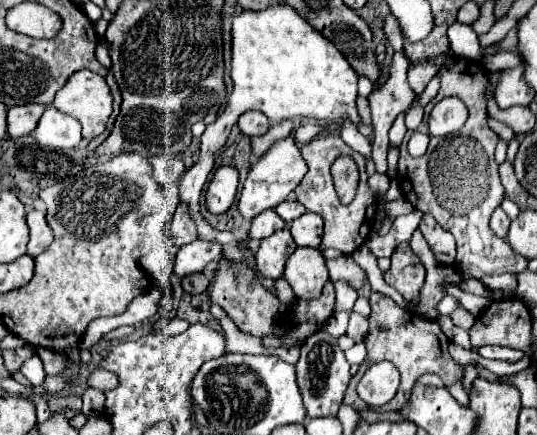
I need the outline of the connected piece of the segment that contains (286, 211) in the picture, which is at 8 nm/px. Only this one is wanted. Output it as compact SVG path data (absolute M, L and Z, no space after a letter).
M284 201L284 203L280 203L280 205L276 207L276 213L278 213L286 223L292 223L296 217L304 215L306 209L304 209L304 205L300 205L298 201Z

